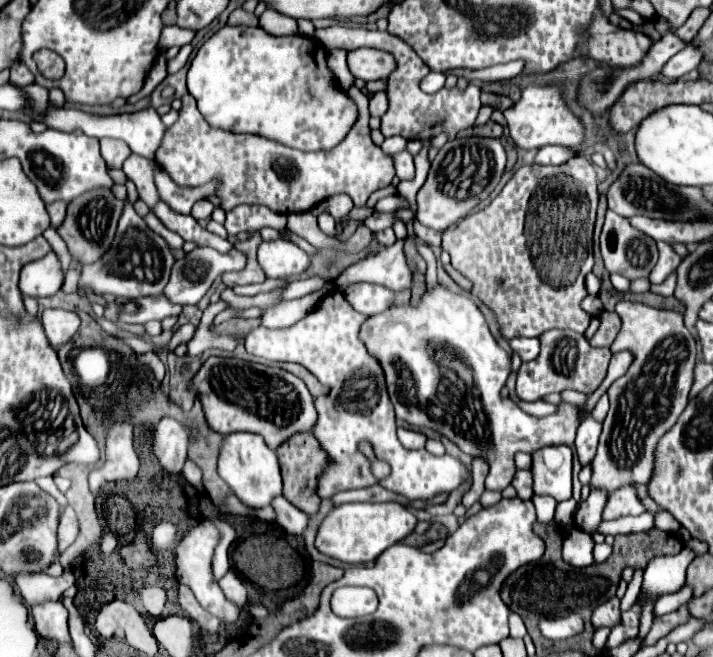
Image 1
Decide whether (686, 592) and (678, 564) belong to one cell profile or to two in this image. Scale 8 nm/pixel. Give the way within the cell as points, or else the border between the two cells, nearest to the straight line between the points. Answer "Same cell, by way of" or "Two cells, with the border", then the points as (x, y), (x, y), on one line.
Two cells, with the border (655, 617), (654, 608), (656, 602), (666, 594), (675, 594), (676, 592), (679, 592), (686, 585)

